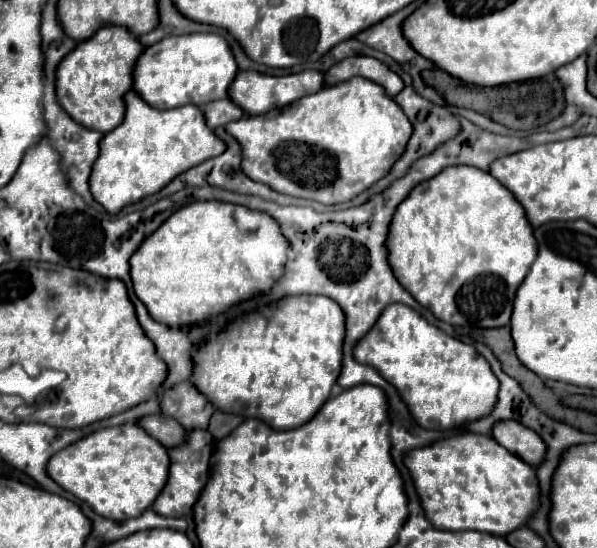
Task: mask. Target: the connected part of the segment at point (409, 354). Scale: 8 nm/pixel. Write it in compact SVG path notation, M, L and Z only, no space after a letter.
M401 303L385 307L373 329L355 345L353 357L363 365L375 367L385 381L395 385L411 417L425 429L459 429L487 415L499 393L497 377L473 345L453 339Z

